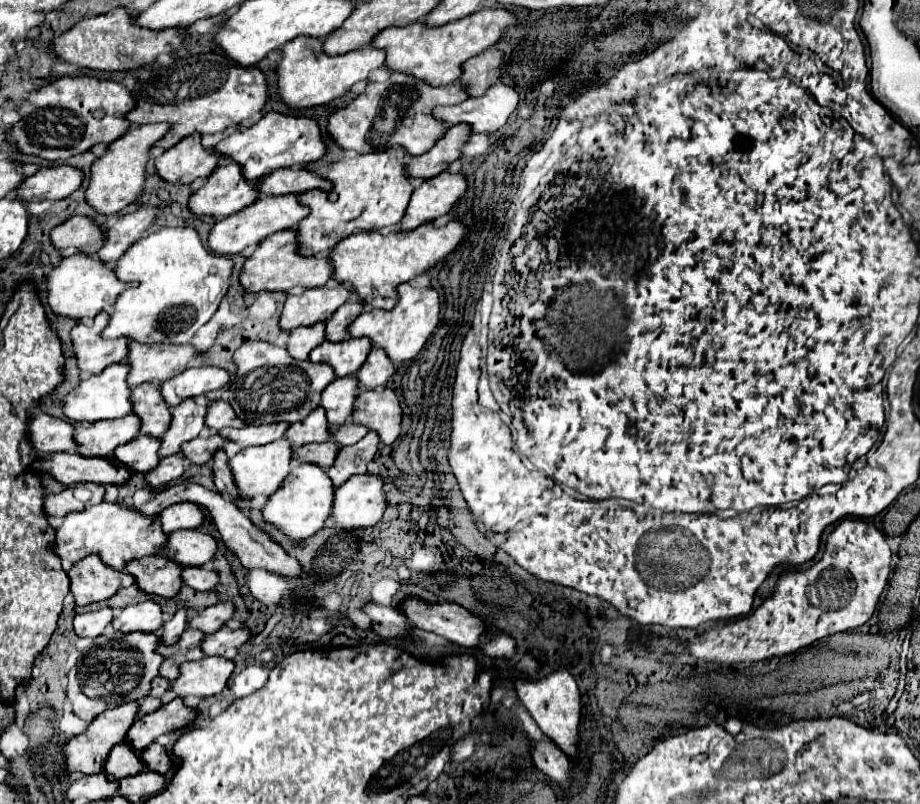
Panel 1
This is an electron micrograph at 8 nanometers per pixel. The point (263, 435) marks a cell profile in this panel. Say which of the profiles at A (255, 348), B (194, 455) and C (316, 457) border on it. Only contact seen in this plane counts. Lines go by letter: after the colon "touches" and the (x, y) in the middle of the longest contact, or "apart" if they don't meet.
A: touches (269, 423)
B: touches (223, 437)
C: apart

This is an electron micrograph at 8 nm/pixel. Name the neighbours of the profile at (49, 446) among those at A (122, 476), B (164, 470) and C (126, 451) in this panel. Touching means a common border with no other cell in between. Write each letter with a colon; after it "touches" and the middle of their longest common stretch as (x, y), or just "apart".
A: touches (59, 452)
B: apart
C: apart

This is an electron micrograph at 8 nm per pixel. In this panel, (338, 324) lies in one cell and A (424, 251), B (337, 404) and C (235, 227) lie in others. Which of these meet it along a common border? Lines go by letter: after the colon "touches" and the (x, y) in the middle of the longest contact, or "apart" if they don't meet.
A: touches (361, 301)
B: apart
C: apart

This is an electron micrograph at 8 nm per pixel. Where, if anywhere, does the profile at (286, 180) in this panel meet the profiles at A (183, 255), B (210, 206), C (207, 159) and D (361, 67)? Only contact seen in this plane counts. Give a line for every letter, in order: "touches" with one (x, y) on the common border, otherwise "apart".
A: apart
B: touches (258, 188)
C: apart
D: apart

